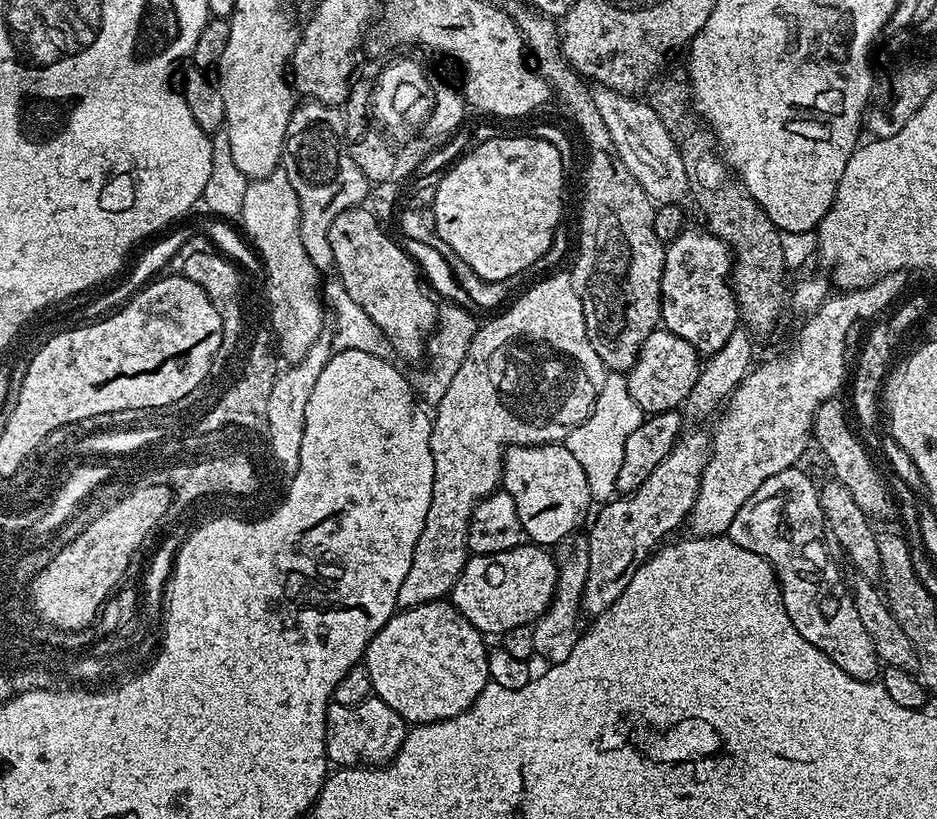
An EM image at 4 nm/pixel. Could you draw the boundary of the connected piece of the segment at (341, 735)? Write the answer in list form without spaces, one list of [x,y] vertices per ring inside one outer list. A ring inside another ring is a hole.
[[[369,695],[369,700],[360,700],[357,704],[339,704],[333,702],[328,706],[328,725],[326,726],[326,738],[328,739],[328,759],[336,766],[384,766],[393,760],[407,738],[410,728],[404,719],[386,702],[379,700],[376,695]]]

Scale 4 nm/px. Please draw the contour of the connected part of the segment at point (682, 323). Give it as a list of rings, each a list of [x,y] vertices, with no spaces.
[[[691,226],[667,241],[664,249],[664,273],[660,283],[663,327],[708,358],[726,344],[742,320],[730,283],[732,263],[733,254],[725,241],[712,232],[699,232]]]

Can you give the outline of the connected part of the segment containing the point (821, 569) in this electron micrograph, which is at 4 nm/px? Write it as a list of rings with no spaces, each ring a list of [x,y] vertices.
[[[803,467],[787,468],[778,474],[774,474],[770,478],[766,478],[766,482],[762,482],[762,486],[758,486],[758,490],[754,490],[754,494],[750,494],[750,498],[742,506],[742,510],[738,510],[738,514],[734,514],[734,522],[730,522],[727,530],[727,537],[733,540],[738,546],[742,546],[746,550],[756,553],[758,556],[764,557],[772,563],[772,568],[776,571],[776,578],[780,581],[780,593],[784,599],[786,606],[786,614],[790,614],[790,622],[794,622],[794,630],[798,634],[802,634],[802,638],[806,638],[806,642],[810,642],[814,646],[818,646],[818,650],[822,650],[833,660],[834,663],[842,670],[846,670],[846,674],[850,674],[859,680],[872,680],[875,677],[878,661],[876,659],[876,651],[874,650],[874,642],[870,638],[870,634],[866,634],[865,628],[862,627],[862,622],[858,619],[858,610],[854,610],[854,602],[851,595],[846,594],[846,584],[840,581],[840,572],[836,569],[836,564],[832,561],[832,556],[828,553],[828,548],[820,539],[825,539],[826,525],[824,515],[822,514],[822,506],[820,505],[820,493],[818,491],[817,481],[812,481],[806,473],[803,472]]]

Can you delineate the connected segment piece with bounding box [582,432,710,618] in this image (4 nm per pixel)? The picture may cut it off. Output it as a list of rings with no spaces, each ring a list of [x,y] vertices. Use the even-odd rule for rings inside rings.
[[[686,432],[677,439],[671,454],[658,462],[658,470],[654,470],[638,490],[612,498],[600,508],[592,529],[586,532],[590,570],[586,570],[582,608],[587,615],[589,612],[589,617],[600,616],[611,604],[618,602],[622,590],[630,586],[636,569],[653,555],[656,540],[663,541],[667,532],[674,531],[683,520],[685,523],[689,519],[696,495],[700,492],[700,479],[709,451],[708,432]]]

